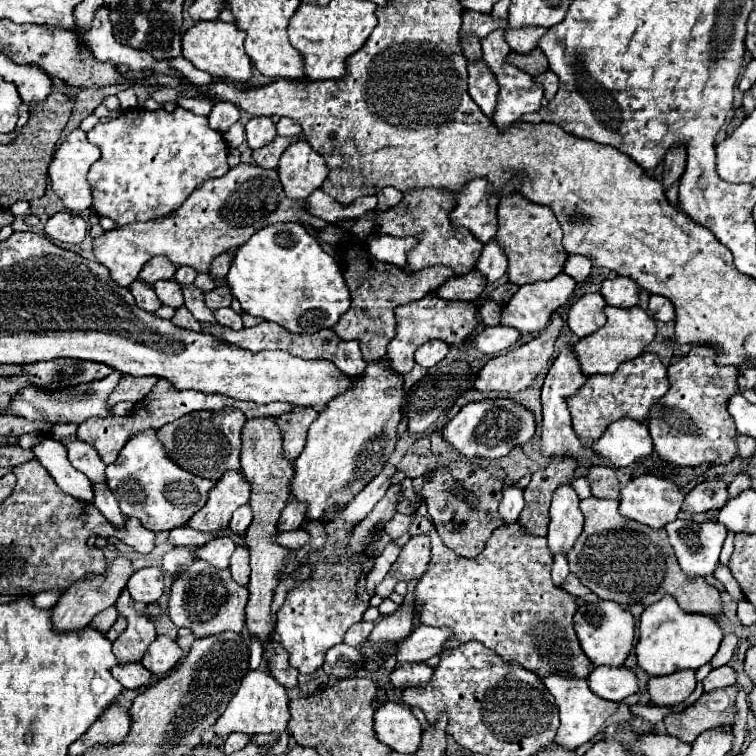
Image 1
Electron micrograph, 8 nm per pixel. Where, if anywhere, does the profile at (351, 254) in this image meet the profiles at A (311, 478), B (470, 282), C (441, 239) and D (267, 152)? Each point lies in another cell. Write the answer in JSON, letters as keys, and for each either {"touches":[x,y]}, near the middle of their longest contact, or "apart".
{"A":{"touches":[375,362]},"B":{"touches":[445,281]},"C":{"touches":[436,265]},"D":"apart"}

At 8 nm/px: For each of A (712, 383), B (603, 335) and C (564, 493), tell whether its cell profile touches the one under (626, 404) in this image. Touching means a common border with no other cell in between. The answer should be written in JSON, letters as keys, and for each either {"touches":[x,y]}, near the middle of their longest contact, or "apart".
{"A":{"touches":[662,397]},"B":{"touches":[617,368]},"C":"apart"}

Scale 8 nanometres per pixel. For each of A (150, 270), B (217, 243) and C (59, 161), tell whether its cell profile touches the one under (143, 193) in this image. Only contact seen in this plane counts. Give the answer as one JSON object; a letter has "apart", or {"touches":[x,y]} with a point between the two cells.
{"A":"apart","B":{"touches":[180,205]},"C":{"touches":[91,166]}}

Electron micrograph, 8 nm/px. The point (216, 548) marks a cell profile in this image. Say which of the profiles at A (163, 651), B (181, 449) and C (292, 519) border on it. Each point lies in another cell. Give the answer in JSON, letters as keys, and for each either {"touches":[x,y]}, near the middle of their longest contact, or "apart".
{"A":"apart","B":"apart","C":"apart"}

